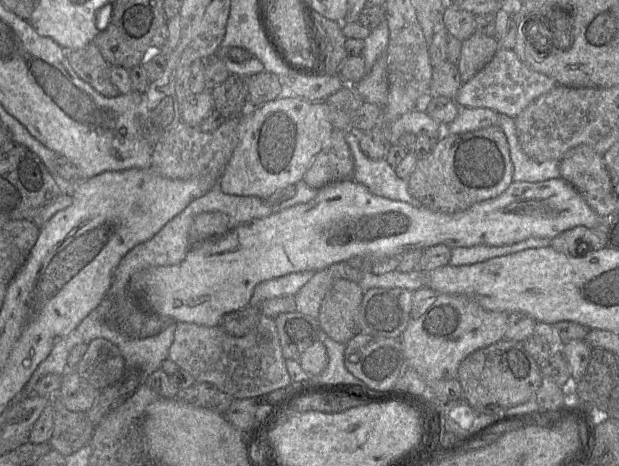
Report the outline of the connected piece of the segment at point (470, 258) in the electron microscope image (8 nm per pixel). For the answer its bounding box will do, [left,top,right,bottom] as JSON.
[449,237,553,265]

